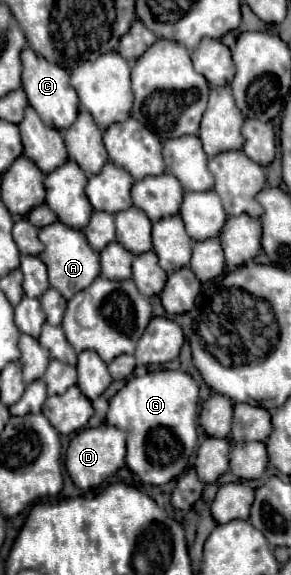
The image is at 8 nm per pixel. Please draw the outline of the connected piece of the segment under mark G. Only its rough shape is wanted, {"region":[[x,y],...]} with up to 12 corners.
{"region":[[185,371],[133,377],[107,423],[151,485],[197,447],[199,387]]}

